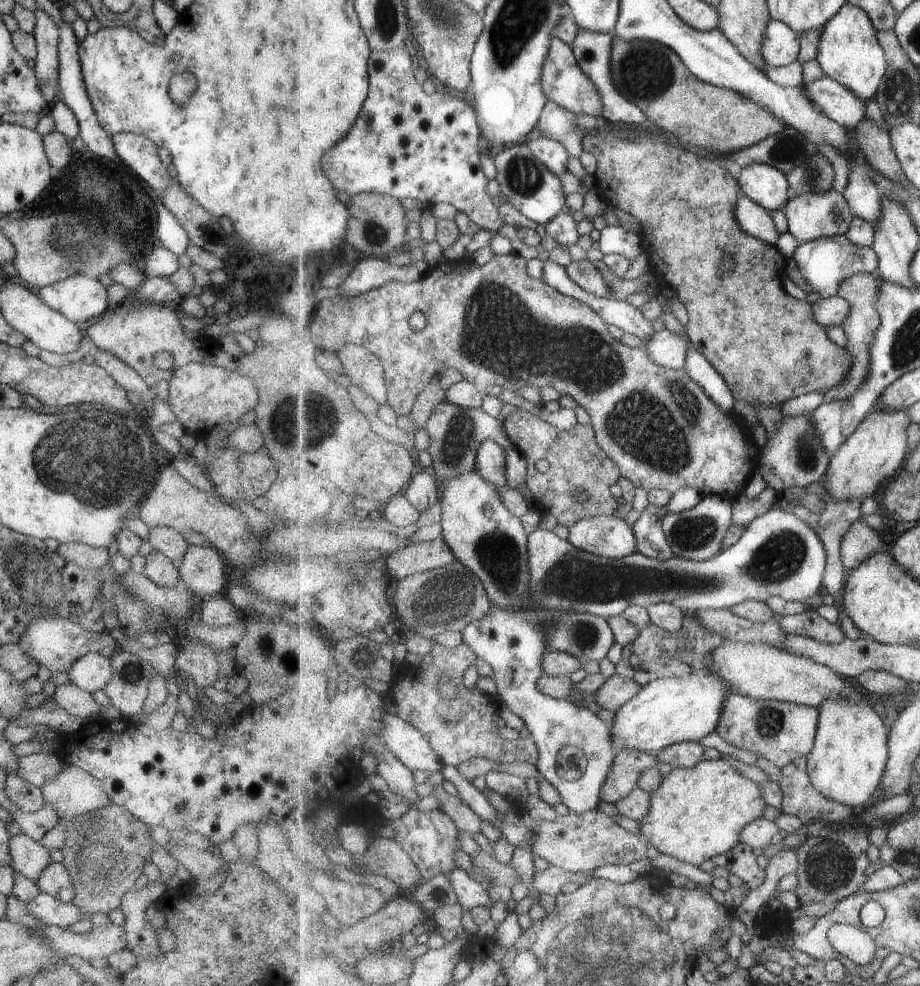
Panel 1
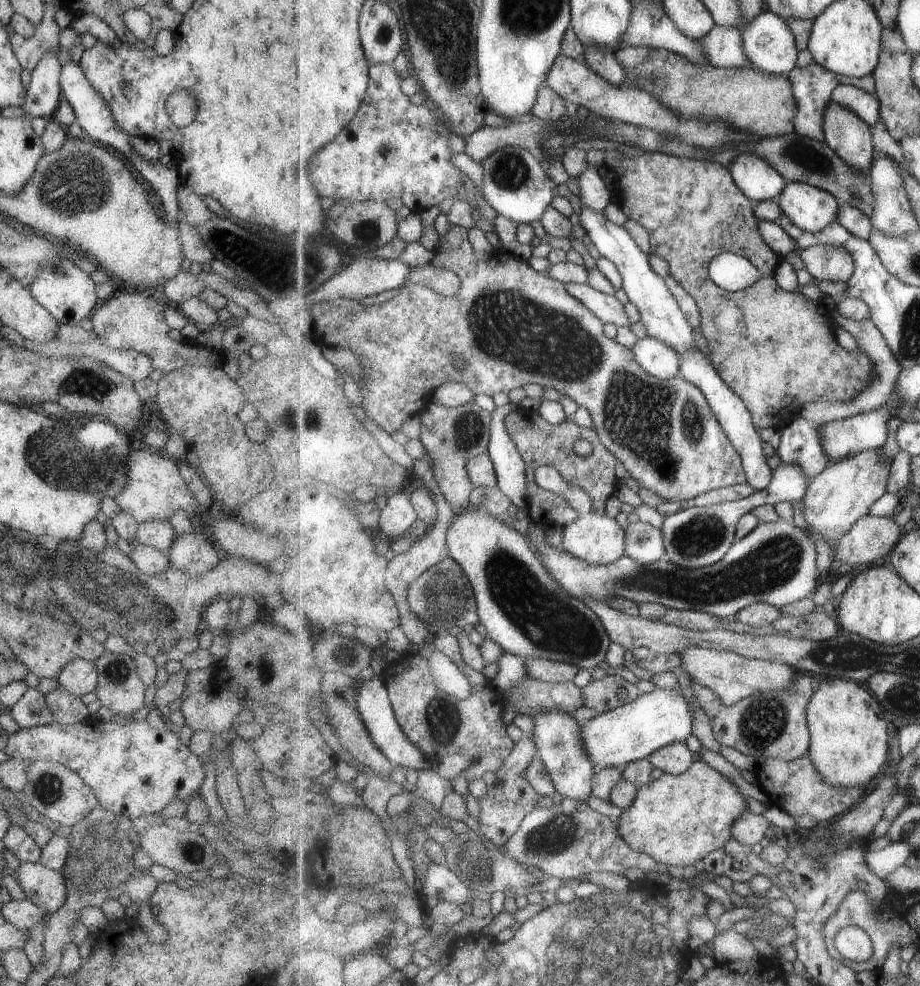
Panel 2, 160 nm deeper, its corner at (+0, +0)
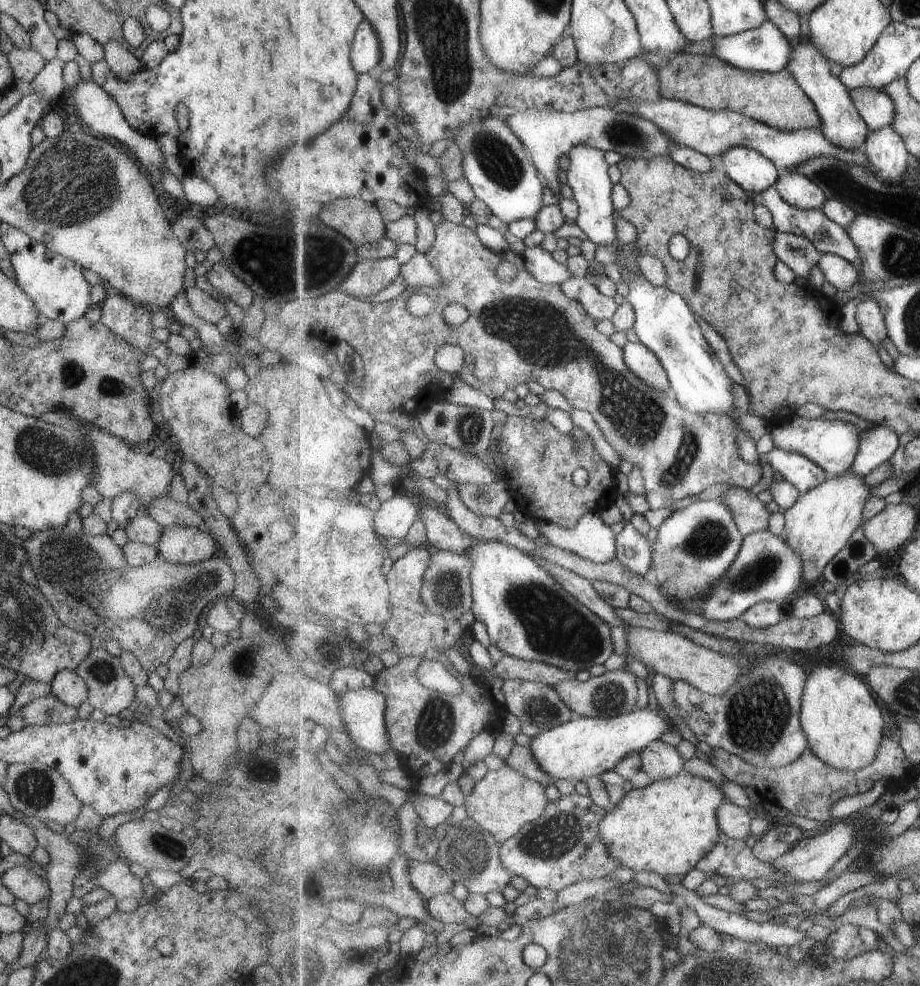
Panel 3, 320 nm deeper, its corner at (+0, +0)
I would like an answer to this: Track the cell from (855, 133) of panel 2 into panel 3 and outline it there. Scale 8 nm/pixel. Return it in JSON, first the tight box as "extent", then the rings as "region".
{"extent":[789,37,871,150],"region":[[[809,37],[791,46],[789,71],[813,100],[819,118],[822,119],[823,134],[835,146],[841,146],[841,148],[847,148],[847,150],[862,150],[871,130],[852,100],[851,94],[849,94],[850,89],[841,82],[839,77],[833,76],[831,66],[831,62],[817,50],[817,46],[811,42]]]}

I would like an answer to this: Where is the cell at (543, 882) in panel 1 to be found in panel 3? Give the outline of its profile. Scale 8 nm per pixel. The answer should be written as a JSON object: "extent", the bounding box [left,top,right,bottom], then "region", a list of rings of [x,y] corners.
{"extent":[436,816,514,895],"region":[[[469,816],[460,823],[451,825],[444,837],[445,840],[441,842],[441,850],[436,857],[454,882],[461,882],[469,892],[480,895],[501,891],[510,884],[514,876],[503,864],[500,855],[501,844],[473,817]]]}

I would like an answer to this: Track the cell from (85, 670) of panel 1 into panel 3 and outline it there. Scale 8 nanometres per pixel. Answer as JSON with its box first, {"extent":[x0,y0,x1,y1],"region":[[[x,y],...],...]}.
{"extent":[50,670,87,707],"region":[[[61,670],[53,676],[50,694],[66,706],[79,707],[87,700],[87,688],[83,680],[73,671]]]}

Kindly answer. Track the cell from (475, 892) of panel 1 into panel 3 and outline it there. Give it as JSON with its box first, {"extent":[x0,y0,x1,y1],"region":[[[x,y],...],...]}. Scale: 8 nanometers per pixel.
{"extent":[408,859,454,902],"region":[[[409,859],[408,863],[411,884],[422,894],[424,902],[435,895],[451,892],[454,880],[439,863],[431,859],[425,862]]]}

